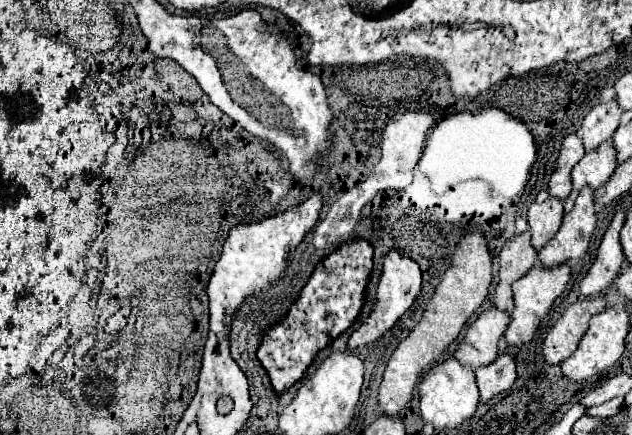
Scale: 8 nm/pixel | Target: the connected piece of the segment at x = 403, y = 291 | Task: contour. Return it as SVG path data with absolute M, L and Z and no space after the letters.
M390 250L382 262L382 274L380 274L380 282L376 286L376 304L372 306L370 316L366 318L366 322L354 330L348 338L348 348L354 350L358 346L366 346L372 344L374 340L378 340L384 332L388 332L394 322L412 306L412 302L416 300L416 296L420 294L420 284L422 284L422 272L418 268L418 264L414 260L410 260L408 256L402 256L398 250Z

